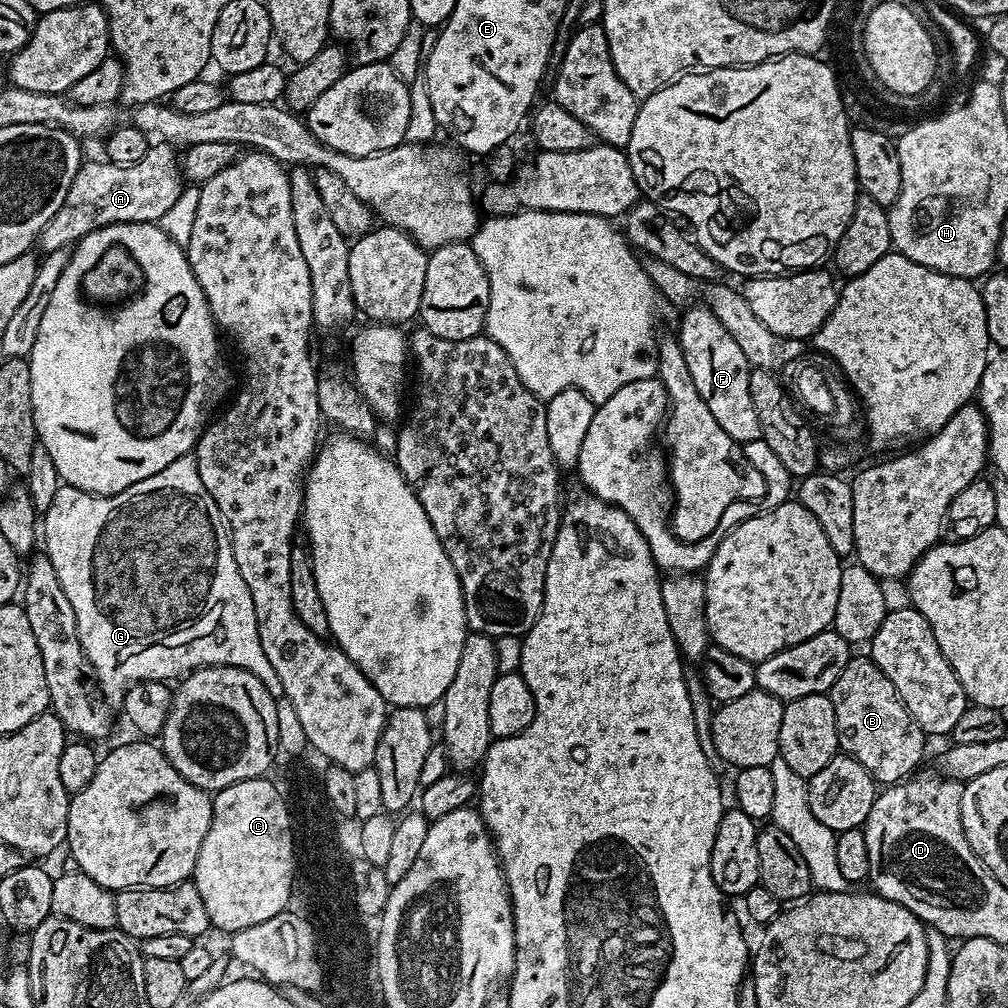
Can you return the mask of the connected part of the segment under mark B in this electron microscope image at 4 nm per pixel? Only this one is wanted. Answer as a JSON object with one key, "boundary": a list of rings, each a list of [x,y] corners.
{"boundary":[[[853,655],[846,662],[846,670],[838,674],[830,695],[834,702],[839,751],[857,760],[877,785],[899,784],[917,771],[915,768],[924,756],[926,733],[914,722],[894,690],[894,682],[878,670],[871,655]]]}

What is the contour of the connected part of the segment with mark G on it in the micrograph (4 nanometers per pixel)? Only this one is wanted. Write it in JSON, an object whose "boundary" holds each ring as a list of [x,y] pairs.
{"boundary":[[[195,455],[174,458],[166,470],[158,470],[158,474],[150,474],[150,478],[142,478],[113,496],[95,496],[62,486],[54,494],[50,510],[42,513],[42,548],[54,562],[58,582],[74,606],[82,650],[109,704],[123,705],[124,693],[139,680],[172,682],[196,668],[213,666],[244,668],[268,692],[282,693],[282,682],[278,682],[258,638],[254,598],[238,574],[222,514],[198,478]]]}

